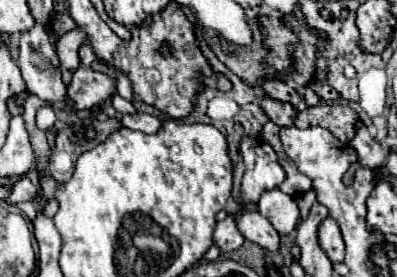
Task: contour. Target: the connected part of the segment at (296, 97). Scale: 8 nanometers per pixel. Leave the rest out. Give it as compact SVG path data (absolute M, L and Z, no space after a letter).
M274 79L274 81L264 81L262 87L264 87L266 95L272 97L272 99L288 101L288 103L292 103L294 107L298 107L300 103L304 103L304 97L302 97L292 85L288 85L288 83L284 83L284 81L276 81L276 79Z

